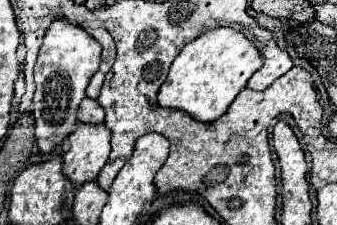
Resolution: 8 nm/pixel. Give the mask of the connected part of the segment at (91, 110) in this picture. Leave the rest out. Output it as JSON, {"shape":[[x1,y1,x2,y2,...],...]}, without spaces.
{"shape":[[85,98,79,106,79,112,77,112,77,118,79,122,89,122,89,124,97,124,97,122,103,122,105,120,105,114,103,114,103,108,97,100,93,98]]}

